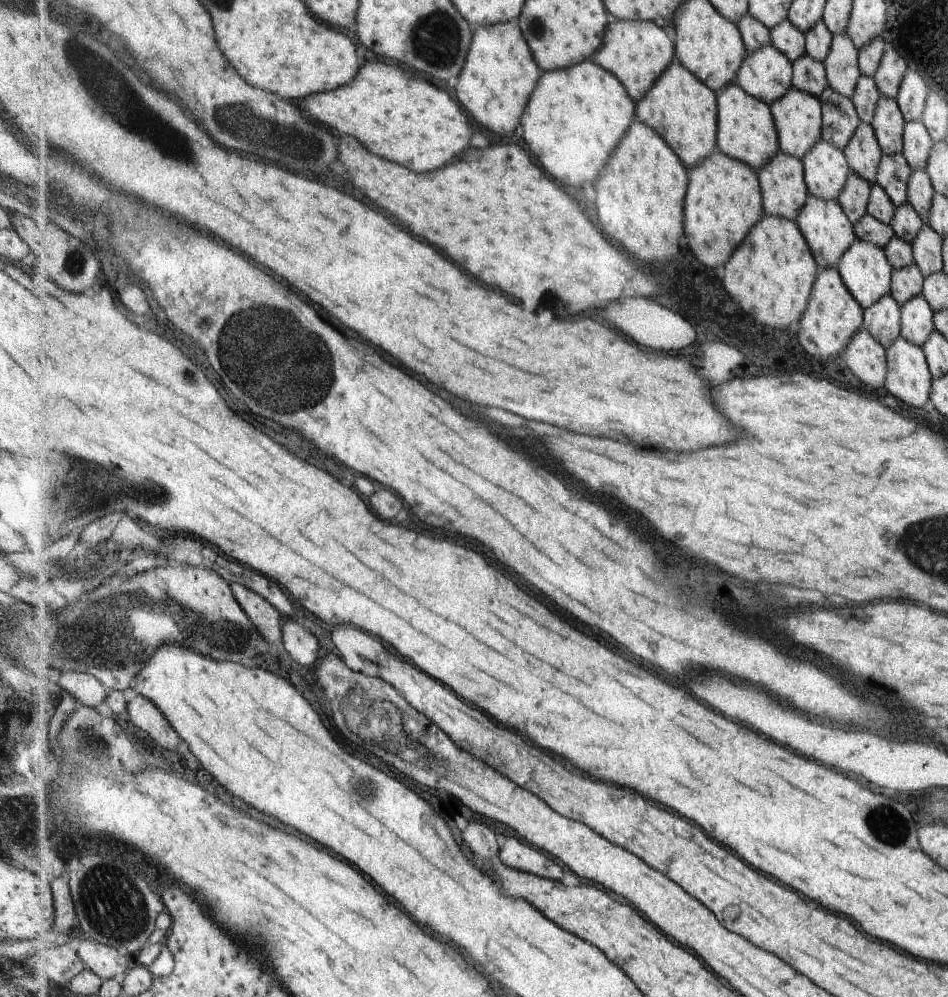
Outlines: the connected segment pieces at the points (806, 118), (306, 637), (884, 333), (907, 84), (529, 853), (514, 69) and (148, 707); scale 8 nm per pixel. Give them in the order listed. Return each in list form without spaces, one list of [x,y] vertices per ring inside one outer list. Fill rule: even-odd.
[[[793,86],[783,98],[770,107],[780,133],[780,150],[803,161],[808,152],[822,139],[824,111],[821,99]]]
[[[284,616],[283,643],[285,651],[301,666],[311,666],[319,654],[319,640],[293,618]]]
[[[890,294],[882,296],[871,308],[864,309],[864,326],[885,349],[900,336],[900,307]]]
[[[908,69],[896,96],[896,104],[900,107],[905,121],[921,120],[928,92],[929,88],[923,79],[915,71]]]
[[[509,836],[500,848],[499,858],[508,867],[536,874],[546,879],[563,880],[565,870],[539,849],[522,842],[519,837]]]
[[[518,21],[475,30],[468,58],[469,62],[459,76],[457,98],[477,124],[495,134],[511,136],[522,124],[522,116],[543,73]]]
[[[137,693],[128,703],[130,721],[133,725],[145,731],[149,736],[153,736],[161,746],[173,750],[179,744],[179,734],[177,730],[169,724],[163,712],[157,710],[157,706],[147,700],[147,698]]]

